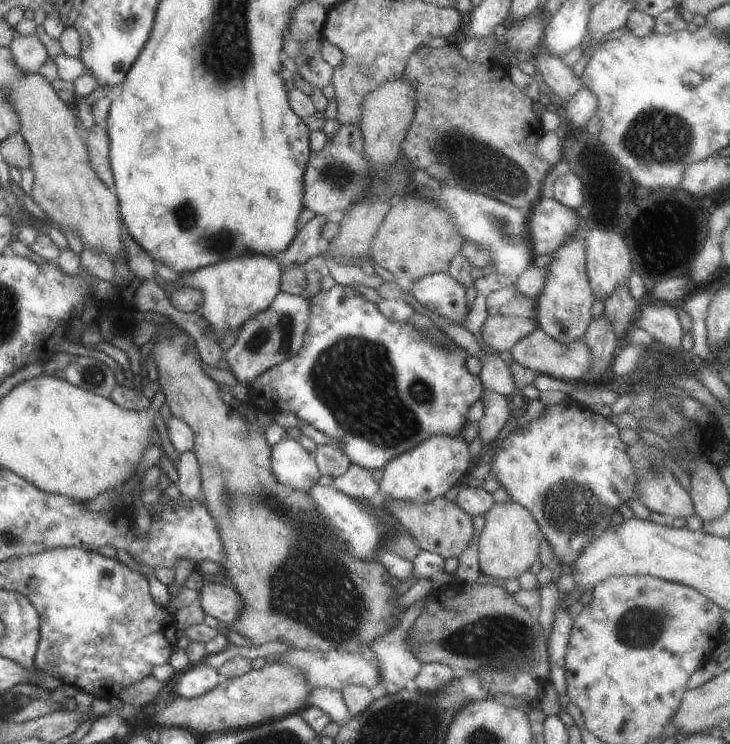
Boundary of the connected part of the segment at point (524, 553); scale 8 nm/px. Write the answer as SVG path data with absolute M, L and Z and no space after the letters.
M512 499L494 503L484 514L485 523L478 538L479 568L486 579L495 582L514 579L537 560L542 536L536 519Z

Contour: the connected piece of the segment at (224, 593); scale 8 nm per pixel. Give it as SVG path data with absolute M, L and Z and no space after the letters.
M204 582L199 588L199 599L196 600L207 615L216 617L221 626L231 629L242 610L242 599L236 589L228 586Z

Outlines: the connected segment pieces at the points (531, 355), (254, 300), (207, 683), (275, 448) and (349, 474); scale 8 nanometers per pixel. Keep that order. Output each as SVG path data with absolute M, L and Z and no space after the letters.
M539 326L529 335L515 342L510 352L514 361L531 368L536 374L546 374L565 382L581 382L583 374L591 363L589 348L584 340L561 343L549 337Z
M260 253L245 254L241 257L227 258L226 260L206 265L192 273L188 278L180 278L168 287L180 288L181 286L198 289L203 294L198 312L203 314L205 321L213 328L213 333L220 340L226 330L236 331L257 312L266 310L270 303L281 291L280 256L265 255Z
M204 663L192 664L188 671L181 672L176 682L176 695L187 699L203 695L216 688L222 679L213 667Z
M282 438L270 448L271 471L278 482L301 491L318 482L321 474L316 459L297 440Z
M351 464L346 472L332 479L330 486L359 501L371 499L379 489L379 483L372 477L372 471L357 464Z

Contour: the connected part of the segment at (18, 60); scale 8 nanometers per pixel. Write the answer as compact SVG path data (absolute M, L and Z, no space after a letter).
M16 36L9 44L15 65L20 71L36 74L48 57L42 41L34 36Z

